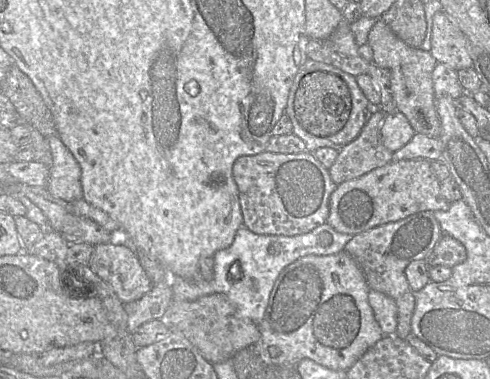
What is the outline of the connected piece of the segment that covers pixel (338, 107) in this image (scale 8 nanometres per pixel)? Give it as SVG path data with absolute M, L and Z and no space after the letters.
M315 71L301 79L295 94L294 112L298 122L308 133L324 138L336 134L345 126L351 108L350 90L339 76Z

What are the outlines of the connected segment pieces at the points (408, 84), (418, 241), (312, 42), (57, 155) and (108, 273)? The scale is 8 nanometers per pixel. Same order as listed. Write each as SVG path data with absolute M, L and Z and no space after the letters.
M380 17L368 34L367 44L373 50L373 63L389 73L396 110L408 119L415 133L439 137L440 119L435 106L432 72L438 63L429 51L414 48L399 39Z
M421 211L396 222L389 222L354 235L344 247L361 268L371 290L391 297L397 306L397 329L394 335L405 340L411 331L415 296L405 275L407 265L414 260L425 260L442 236L433 211Z
M344 18L340 21L333 33L325 39L309 39L306 54L309 59L333 65L352 76L367 74L372 62L364 60L358 53L355 37L350 29L350 24Z
M58 135L46 138L52 156L47 191L67 203L82 199L81 169Z
M118 239L95 245L88 266L112 288L123 304L142 298L154 287L135 251Z

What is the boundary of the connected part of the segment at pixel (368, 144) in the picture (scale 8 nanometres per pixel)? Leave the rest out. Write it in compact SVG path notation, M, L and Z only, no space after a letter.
M375 112L365 123L360 134L350 143L344 145L329 168L333 182L342 182L358 178L392 160L393 152L381 141L381 125L387 113Z

